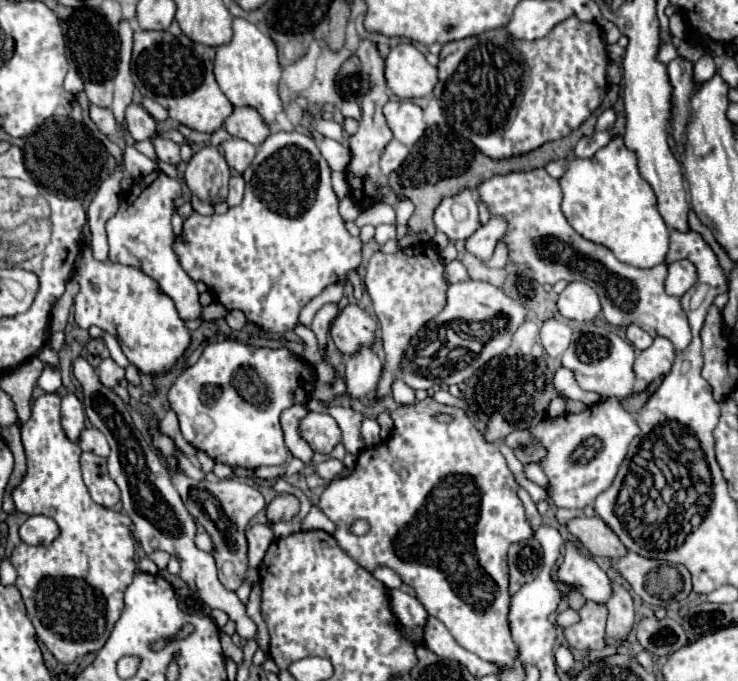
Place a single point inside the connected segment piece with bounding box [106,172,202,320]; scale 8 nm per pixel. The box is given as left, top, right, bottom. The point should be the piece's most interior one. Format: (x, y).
(140, 234)

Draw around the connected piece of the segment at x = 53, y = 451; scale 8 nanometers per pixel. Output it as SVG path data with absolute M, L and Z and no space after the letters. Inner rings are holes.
M42 394L40 398L34 400L32 416L28 422L22 424L22 444L26 450L28 470L22 482L12 490L16 510L24 514L42 514L54 518L54 522L60 528L60 536L50 546L18 544L12 550L10 562L18 572L16 586L20 588L22 600L28 610L28 618L36 628L38 640L42 640L48 646L48 650L54 654L58 662L70 664L88 652L98 652L106 644L116 620L122 614L124 590L132 582L136 562L134 562L134 538L132 534L128 534L128 526L132 524L132 520L122 512L92 502L80 472L82 450L76 442L72 442L66 436L60 420L62 418L60 418L58 394Z

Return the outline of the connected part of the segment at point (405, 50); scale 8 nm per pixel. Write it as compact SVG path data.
M410 42L394 46L386 56L386 82L398 98L428 96L436 80L436 68Z

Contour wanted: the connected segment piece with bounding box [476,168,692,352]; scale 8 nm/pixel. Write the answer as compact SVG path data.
M544 168L494 176L484 180L476 192L478 198L488 206L490 216L500 216L508 224L502 242L508 248L510 264L528 266L540 284L556 284L566 280L592 286L600 298L604 318L614 326L638 324L652 338L668 338L676 346L676 352L690 344L692 334L688 318L680 308L680 298L664 292L666 264L658 264L654 268L636 268L616 260L610 248L578 236L560 210L560 184Z

